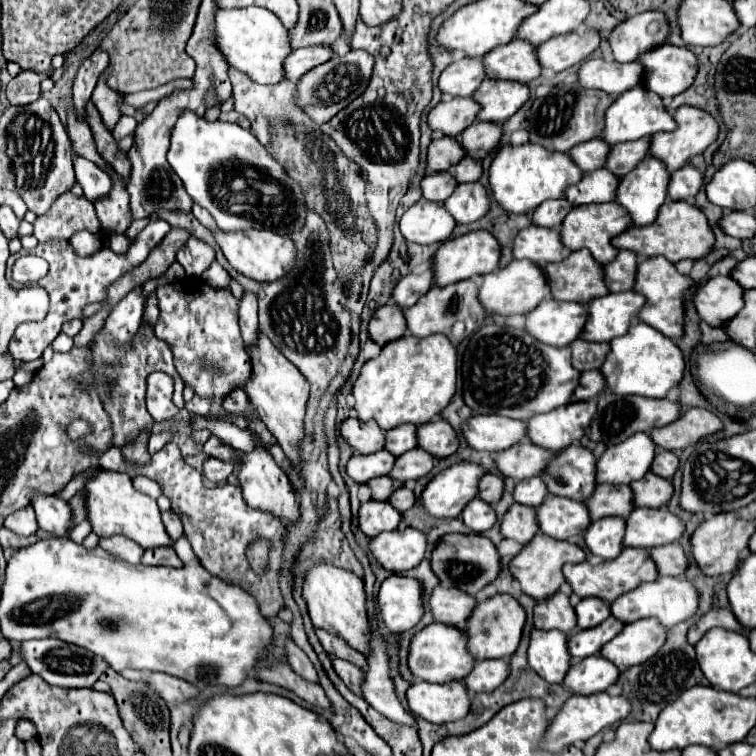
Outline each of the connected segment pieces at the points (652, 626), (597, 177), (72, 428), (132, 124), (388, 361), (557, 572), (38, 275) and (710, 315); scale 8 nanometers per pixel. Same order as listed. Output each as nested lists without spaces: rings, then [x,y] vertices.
[[[643,618],[627,624],[603,650],[599,652],[607,660],[615,662],[619,670],[647,662],[665,642],[665,626],[655,618]]]
[[[599,168],[593,172],[585,172],[575,186],[569,186],[565,190],[563,198],[569,200],[573,206],[591,202],[611,202],[615,198],[617,184],[619,178],[615,174],[605,168]]]
[[[77,418],[75,422],[71,422],[71,424],[67,426],[67,436],[69,436],[71,440],[81,440],[83,436],[91,434],[91,430],[93,430],[93,426],[91,426],[89,422],[83,422],[81,418]]]
[[[121,116],[121,120],[117,122],[117,126],[115,126],[115,130],[113,130],[113,136],[119,140],[119,138],[131,134],[136,127],[137,120],[135,120],[133,116]]]
[[[431,334],[431,338],[403,336],[381,348],[381,354],[367,360],[353,384],[357,418],[375,420],[381,430],[401,424],[425,424],[439,416],[455,394],[457,352],[447,336]]]
[[[537,534],[537,536],[535,536],[533,540],[529,540],[529,542],[523,546],[523,550],[511,560],[511,574],[513,574],[513,578],[519,582],[519,586],[521,586],[521,590],[523,590],[525,594],[529,594],[529,596],[535,598],[535,600],[545,600],[545,598],[549,598],[551,594],[555,594],[557,588],[565,582],[563,572],[561,572],[563,564],[567,564],[567,562],[577,564],[577,562],[583,562],[583,560],[585,560],[585,552],[583,552],[579,546],[575,546],[575,544],[571,544],[571,542],[547,538],[545,534]]]
[[[25,254],[13,264],[13,280],[21,284],[35,284],[47,274],[47,262],[39,256]]]
[[[715,276],[695,288],[693,304],[703,322],[721,326],[743,308],[743,288],[731,276]]]

